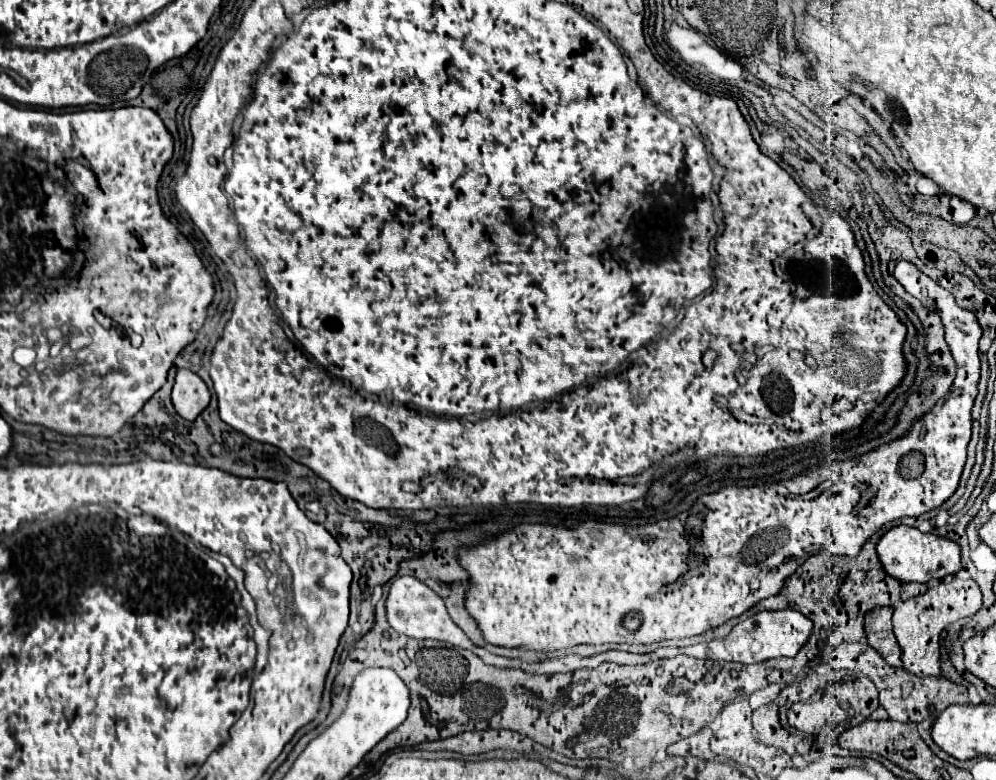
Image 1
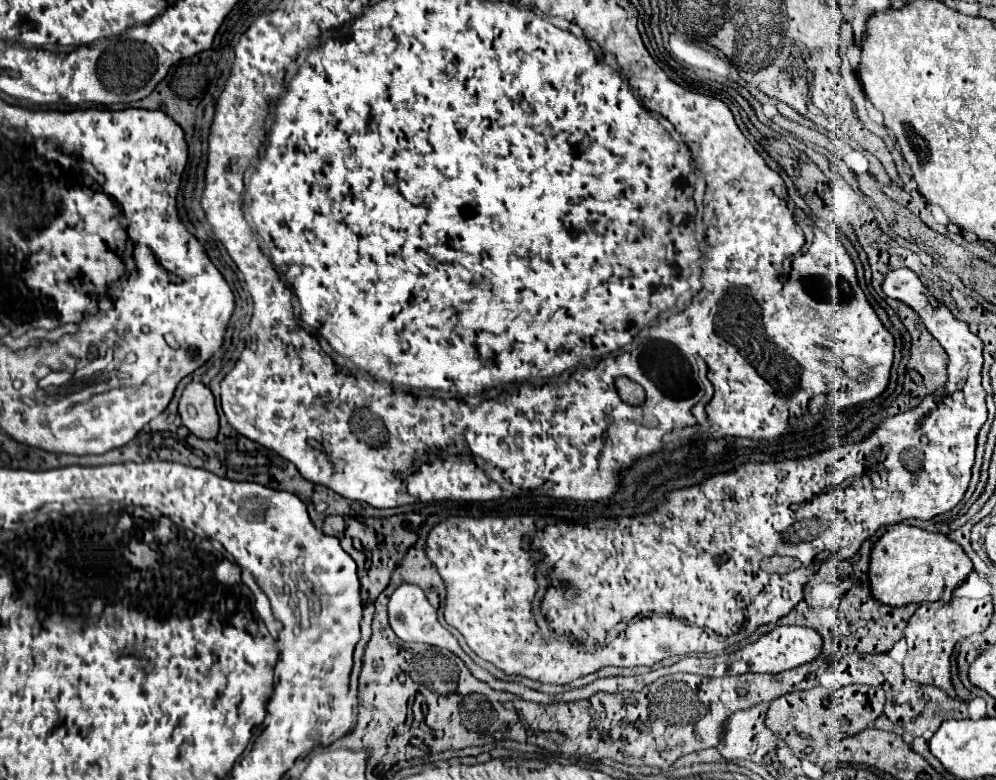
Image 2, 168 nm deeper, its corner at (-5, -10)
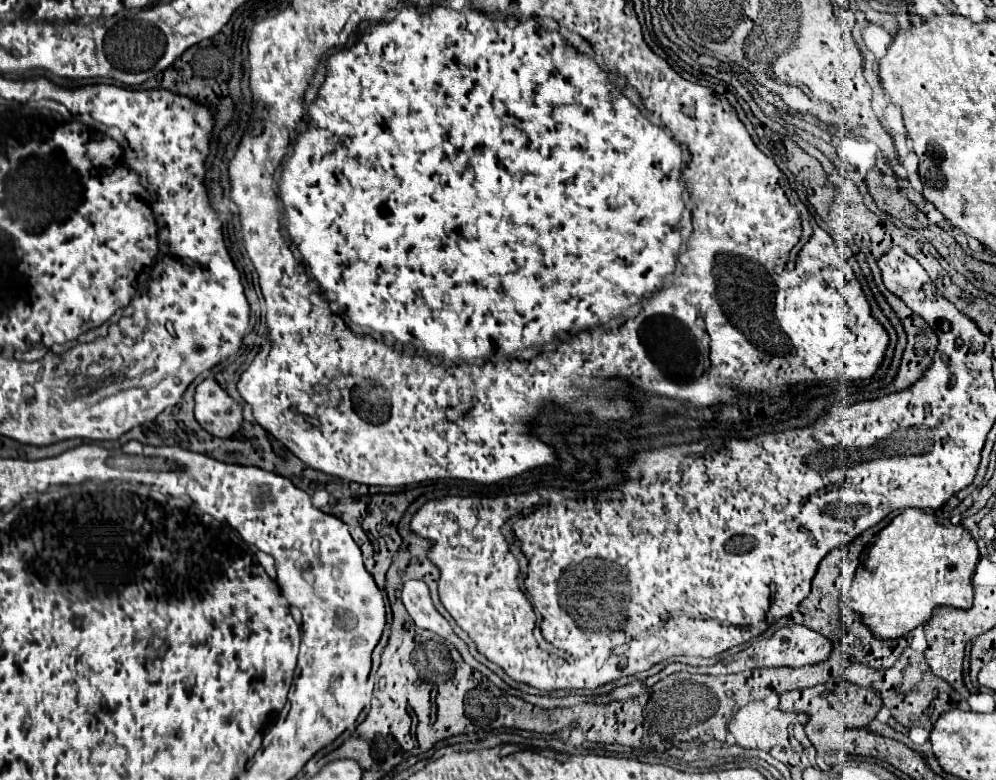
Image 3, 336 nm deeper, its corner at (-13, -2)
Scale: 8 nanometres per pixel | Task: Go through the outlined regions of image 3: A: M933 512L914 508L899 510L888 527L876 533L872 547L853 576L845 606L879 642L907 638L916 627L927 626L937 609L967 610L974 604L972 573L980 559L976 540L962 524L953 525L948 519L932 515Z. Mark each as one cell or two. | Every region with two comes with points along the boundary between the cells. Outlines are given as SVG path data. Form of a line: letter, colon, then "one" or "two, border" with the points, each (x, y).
A: one

